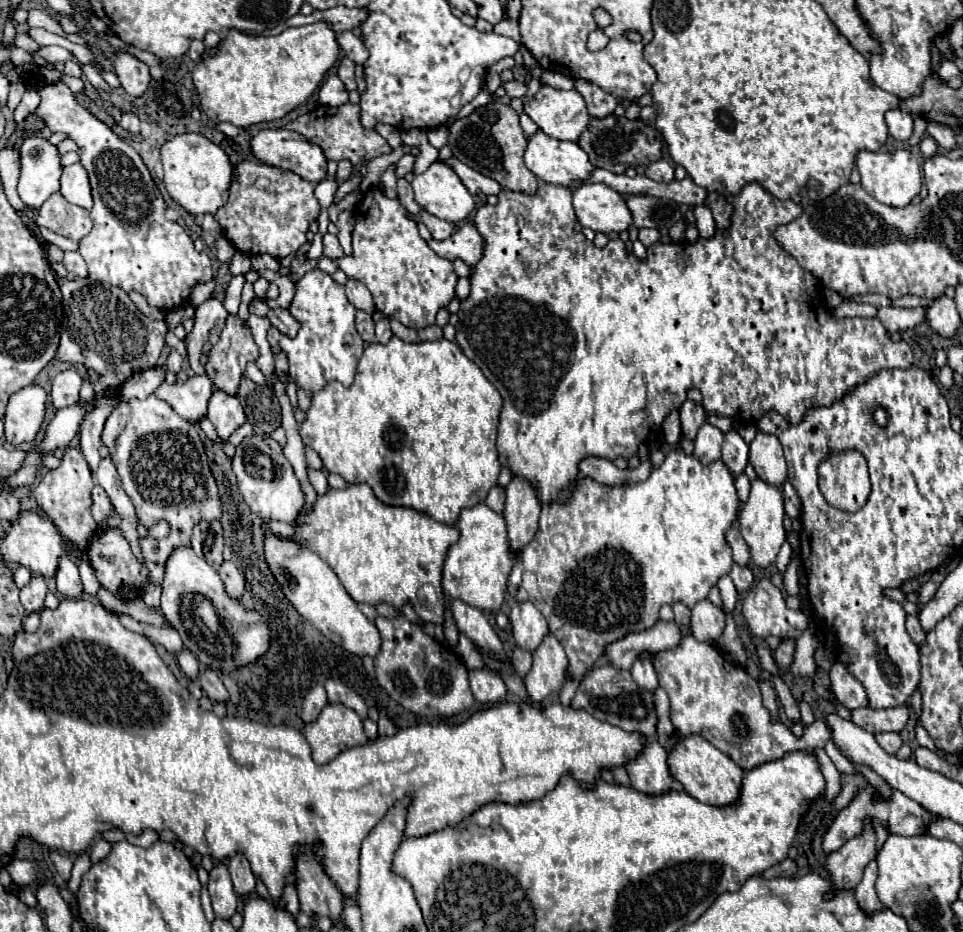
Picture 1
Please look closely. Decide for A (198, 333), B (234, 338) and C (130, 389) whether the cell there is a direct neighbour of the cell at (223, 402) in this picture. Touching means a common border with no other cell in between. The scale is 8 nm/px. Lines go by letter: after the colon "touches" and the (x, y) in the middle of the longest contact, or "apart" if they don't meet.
A: apart
B: touches (225, 392)
C: apart

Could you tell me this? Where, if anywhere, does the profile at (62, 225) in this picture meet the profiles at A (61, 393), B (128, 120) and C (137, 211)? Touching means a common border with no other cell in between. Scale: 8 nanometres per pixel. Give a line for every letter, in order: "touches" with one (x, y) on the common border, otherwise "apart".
A: apart
B: apart
C: touches (91, 226)

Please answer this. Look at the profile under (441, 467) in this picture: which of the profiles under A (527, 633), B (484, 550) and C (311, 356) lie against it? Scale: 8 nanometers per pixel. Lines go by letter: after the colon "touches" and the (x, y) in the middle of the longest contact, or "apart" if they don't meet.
A: apart
B: touches (465, 508)
C: touches (340, 381)

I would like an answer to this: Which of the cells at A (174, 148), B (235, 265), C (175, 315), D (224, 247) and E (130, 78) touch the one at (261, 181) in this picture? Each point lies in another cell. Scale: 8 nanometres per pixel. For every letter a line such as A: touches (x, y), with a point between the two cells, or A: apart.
A: touches (228, 190)
B: touches (243, 251)
C: apart
D: touches (230, 241)
E: apart

